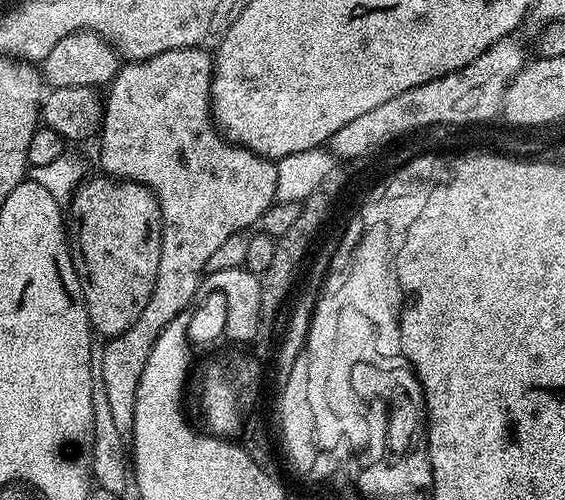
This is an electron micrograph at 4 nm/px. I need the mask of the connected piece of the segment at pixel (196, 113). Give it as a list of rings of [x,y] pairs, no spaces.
[[[201,47],[169,49],[165,53],[157,53],[157,57],[124,62],[105,91],[103,126],[97,136],[99,163],[107,170],[104,172],[108,176],[150,187],[159,202],[163,222],[161,261],[157,265],[157,281],[149,302],[145,309],[141,309],[141,317],[137,317],[125,333],[110,336],[104,342],[107,344],[103,352],[97,355],[97,378],[105,385],[113,422],[124,437],[130,436],[133,429],[141,369],[145,369],[145,361],[149,361],[149,353],[153,353],[153,345],[157,337],[161,337],[161,329],[196,302],[200,294],[199,282],[205,279],[205,261],[209,261],[209,256],[231,234],[247,231],[251,226],[254,228],[265,209],[276,202],[276,164],[253,153],[248,147],[228,141],[217,130],[211,117],[212,74],[213,55],[210,50]]]

